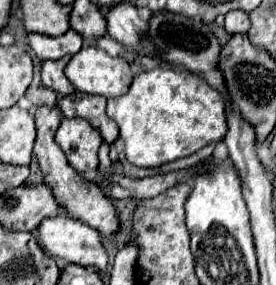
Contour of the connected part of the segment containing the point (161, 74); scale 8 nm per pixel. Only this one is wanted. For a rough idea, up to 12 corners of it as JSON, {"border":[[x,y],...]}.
{"border":[[160,65],[108,99],[126,157],[160,167],[226,135],[224,97]]}

